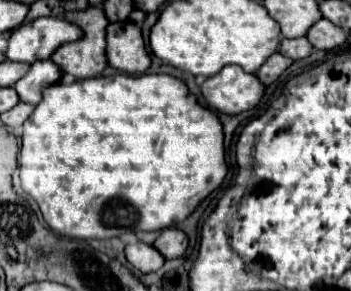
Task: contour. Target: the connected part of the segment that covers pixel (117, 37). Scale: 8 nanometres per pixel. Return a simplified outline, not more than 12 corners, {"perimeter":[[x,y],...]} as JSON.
{"perimeter":[[134,21],[110,23],[110,67],[142,75],[150,67]]}

